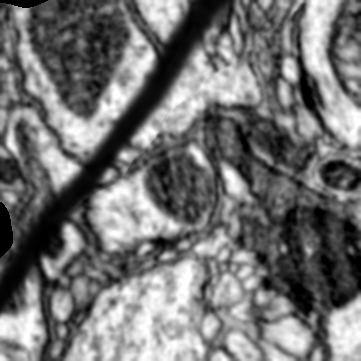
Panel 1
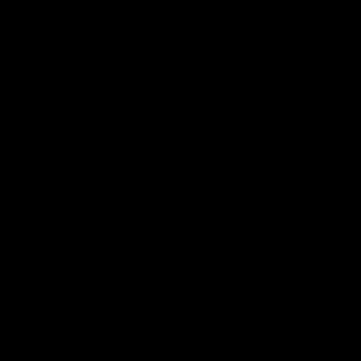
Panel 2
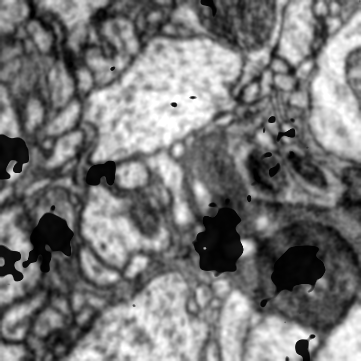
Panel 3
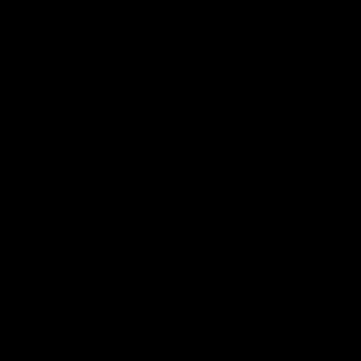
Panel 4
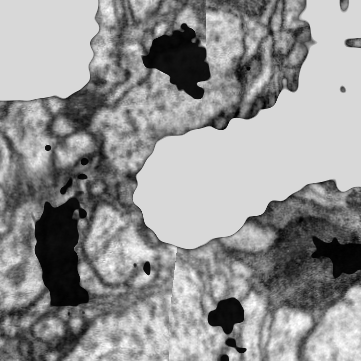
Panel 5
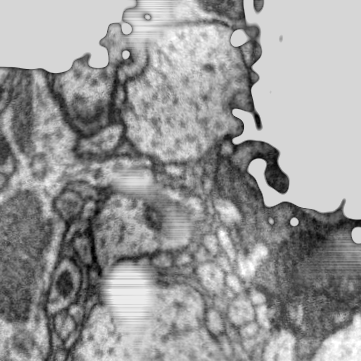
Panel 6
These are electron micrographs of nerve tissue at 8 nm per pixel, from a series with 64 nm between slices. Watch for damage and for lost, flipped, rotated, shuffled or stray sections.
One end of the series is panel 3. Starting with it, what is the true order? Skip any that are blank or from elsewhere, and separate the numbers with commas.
3, 5, 6, 1

